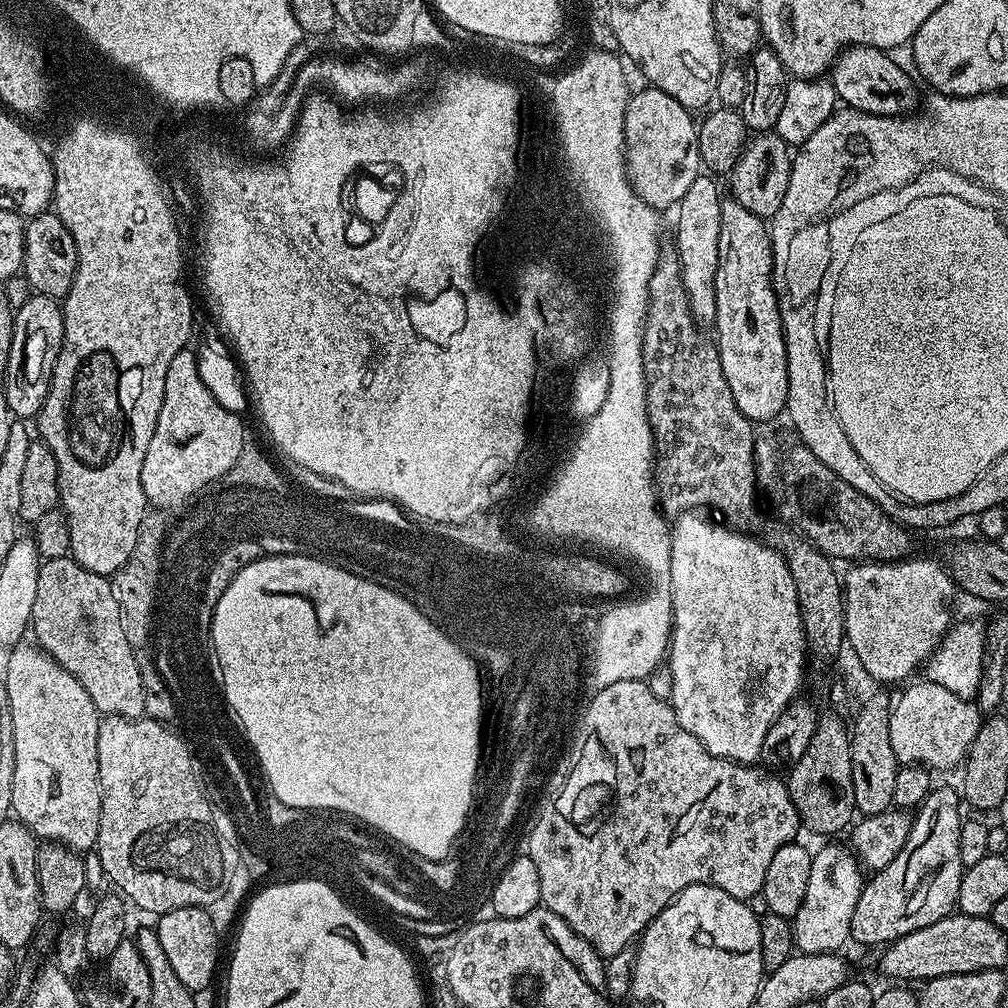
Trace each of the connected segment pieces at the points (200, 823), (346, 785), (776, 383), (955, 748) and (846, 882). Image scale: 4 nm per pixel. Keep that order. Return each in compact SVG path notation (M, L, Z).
M104 716L98 726L98 778L102 814L98 822L94 855L100 859L101 870L121 888L119 891L129 901L132 899L142 911L153 912L153 917L159 918L170 910L182 910L186 906L197 907L201 901L215 900L216 896L220 896L228 888L228 876L232 876L232 864L236 864L236 840L232 840L232 828L228 828L228 820L224 820L220 812L212 812L212 808L208 808L208 804L200 800L200 792L196 792L196 784L192 784L192 772L188 772L188 752L180 748L180 740L170 734L167 723L159 719L127 720L121 716Z
M264 556L241 570L234 582L226 586L222 598L218 598L212 619L212 648L216 652L227 706L232 716L245 727L248 746L254 753L255 762L260 763L259 771L268 788L284 805L331 809L357 821L365 820L370 827L385 832L402 847L416 848L420 860L444 859L452 832L460 828L460 816L464 816L468 793L473 785L470 733L476 727L476 715L472 710L476 683L468 660L463 660L460 652L445 642L435 625L411 601L394 589L347 572L327 560L306 556Z
M733 198L722 199L722 234L718 234L718 274L716 275L718 314L714 325L714 340L720 349L722 374L738 410L747 420L772 420L787 406L787 362L783 322L772 279L772 242L769 225L746 210Z
M922 678L909 683L889 716L889 733L896 760L904 766L918 764L932 770L956 767L967 757L982 723L982 712L963 696Z
M828 844L825 848L812 852L806 898L802 898L802 906L798 906L798 914L792 920L797 953L839 953L840 947L846 942L849 943L854 906L858 906L860 891L864 889L865 883L865 873L853 856L851 847L844 845L843 848L840 844Z

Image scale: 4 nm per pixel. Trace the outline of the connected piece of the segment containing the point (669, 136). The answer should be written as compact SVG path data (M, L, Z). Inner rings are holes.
M644 86L641 92L633 91L628 98L626 114L624 115L624 150L626 161L626 175L628 183L649 206L657 210L671 209L679 204L682 194L686 194L690 182L701 175L700 147L698 146L697 121L692 121L693 113L682 106L670 94L651 86Z

